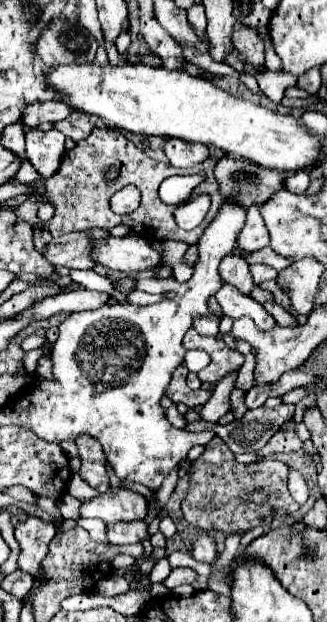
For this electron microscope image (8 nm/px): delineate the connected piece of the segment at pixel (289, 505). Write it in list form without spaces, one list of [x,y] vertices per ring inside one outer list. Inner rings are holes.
[[[214,436],[208,444],[204,454],[196,460],[190,462],[190,488],[186,498],[182,500],[182,514],[184,518],[204,530],[204,532],[246,532],[246,528],[262,526],[272,520],[274,510],[286,510],[286,512],[296,512],[298,504],[292,500],[286,480],[288,480],[288,464],[278,462],[278,460],[266,460],[258,462],[254,466],[238,464],[234,460],[234,454],[230,448],[224,444],[222,438]],[[256,488],[266,488],[268,492],[268,502],[264,506],[254,506],[254,510],[246,504],[244,496]]]

